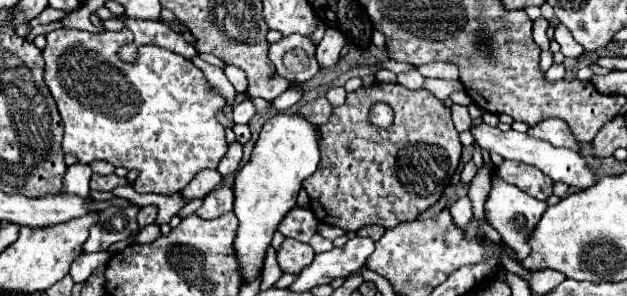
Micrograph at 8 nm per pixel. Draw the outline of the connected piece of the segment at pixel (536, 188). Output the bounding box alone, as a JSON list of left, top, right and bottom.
[496,160,554,200]

